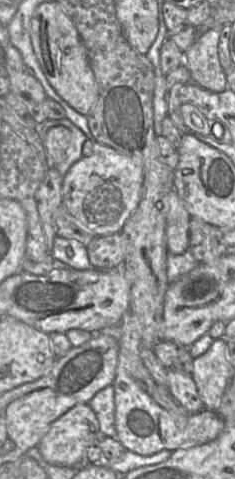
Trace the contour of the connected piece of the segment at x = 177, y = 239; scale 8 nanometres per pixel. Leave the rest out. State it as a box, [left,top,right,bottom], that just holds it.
[165,189,191,254]

